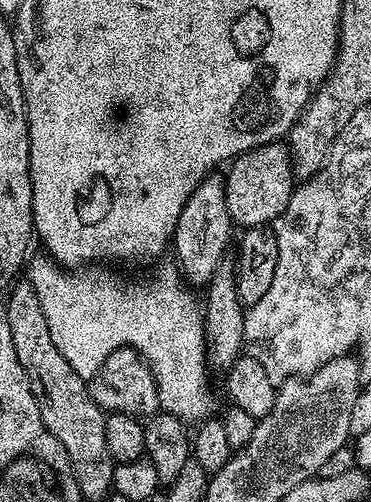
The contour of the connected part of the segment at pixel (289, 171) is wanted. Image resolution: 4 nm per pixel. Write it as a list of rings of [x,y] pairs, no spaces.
[[[273,141],[270,145],[262,145],[259,149],[242,153],[229,162],[224,180],[228,215],[235,226],[242,225],[243,230],[248,230],[257,225],[277,222],[288,207],[296,188],[294,158],[289,144]]]

